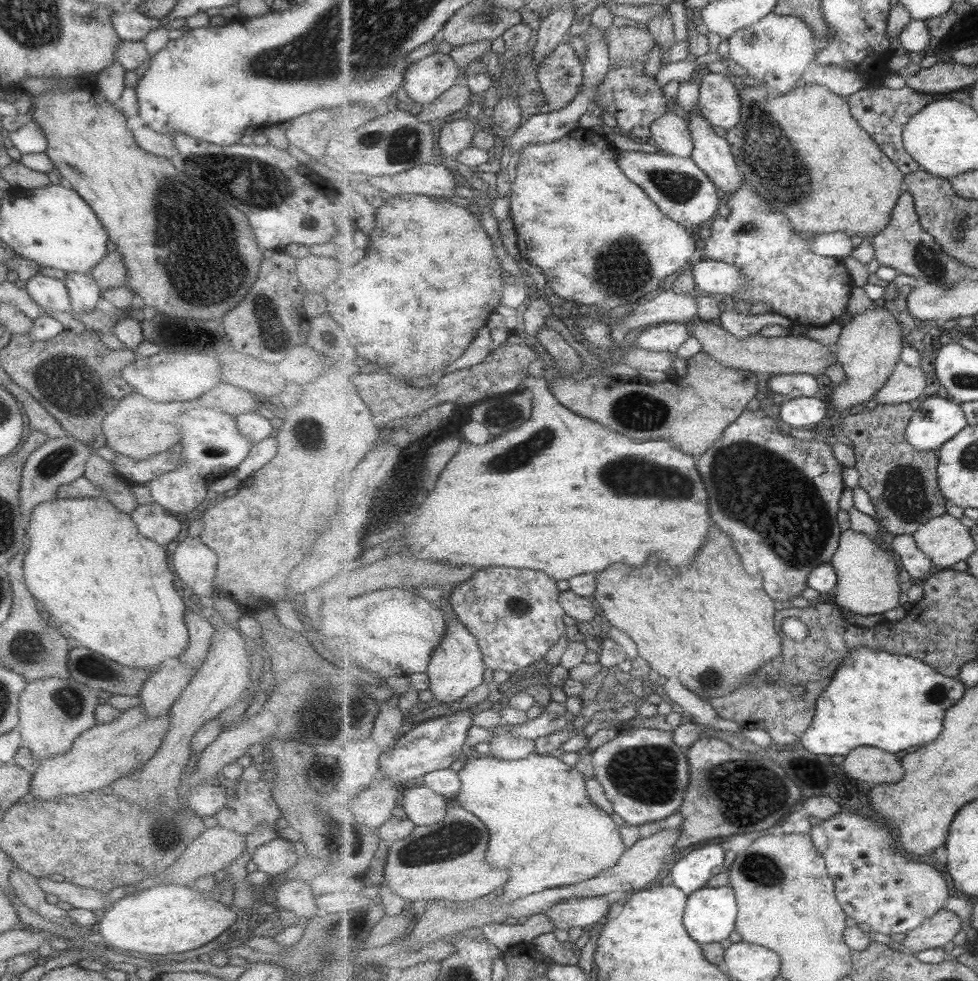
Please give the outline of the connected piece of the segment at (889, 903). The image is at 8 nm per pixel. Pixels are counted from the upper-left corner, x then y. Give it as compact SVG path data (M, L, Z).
M842 810L823 824L814 827L811 836L814 845L824 853L827 860L830 876L837 884L837 895L849 916L857 921L857 924L866 923L870 928L892 936L892 934L908 934L934 918L948 904L946 896L946 878L934 865L920 864L910 860L908 856L900 854L900 839L894 838L894 832L889 822L880 826L876 820L858 815L849 810Z

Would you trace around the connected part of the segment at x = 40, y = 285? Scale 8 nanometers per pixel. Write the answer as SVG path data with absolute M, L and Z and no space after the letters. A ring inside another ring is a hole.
M38 273L27 280L26 291L30 293L32 301L36 301L44 309L69 314L72 312L69 292L64 284L64 279Z

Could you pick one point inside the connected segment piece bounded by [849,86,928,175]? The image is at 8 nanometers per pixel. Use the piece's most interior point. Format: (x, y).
(884, 113)

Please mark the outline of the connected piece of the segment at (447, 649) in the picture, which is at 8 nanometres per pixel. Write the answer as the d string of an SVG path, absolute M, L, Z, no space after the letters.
M451 617L449 620L448 634L436 648L427 672L431 676L431 691L442 703L460 701L482 687L486 680L486 670L489 668L477 636L474 636L472 630L461 620Z

